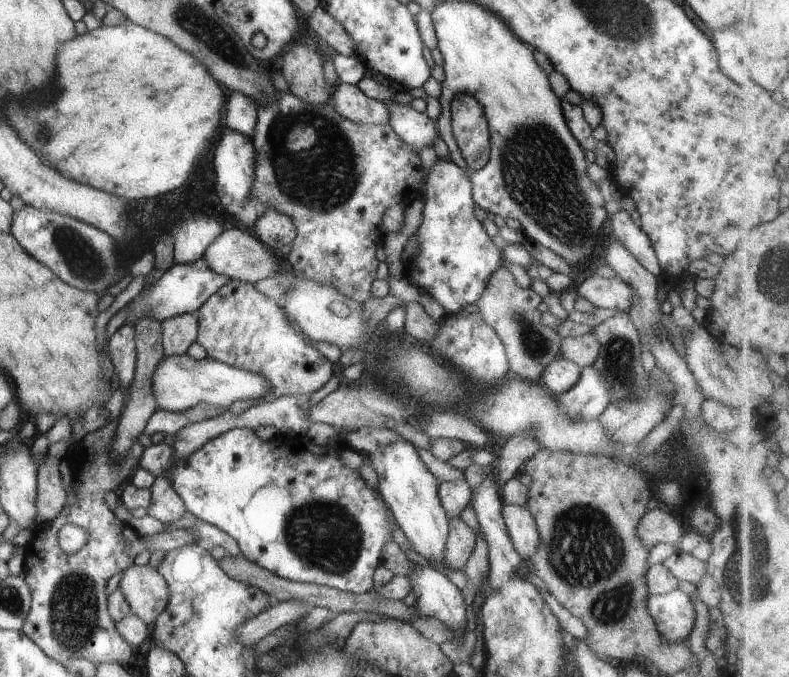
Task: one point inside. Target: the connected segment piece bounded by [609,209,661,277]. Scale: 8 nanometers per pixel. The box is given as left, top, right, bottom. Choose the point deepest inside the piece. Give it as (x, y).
(632, 237)

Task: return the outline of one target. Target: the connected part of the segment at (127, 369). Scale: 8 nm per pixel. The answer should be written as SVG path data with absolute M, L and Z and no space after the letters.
M124 323L119 327L108 344L111 361L118 370L120 387L124 392L124 404L127 399L127 390L133 381L137 361L137 346L135 345L135 326Z

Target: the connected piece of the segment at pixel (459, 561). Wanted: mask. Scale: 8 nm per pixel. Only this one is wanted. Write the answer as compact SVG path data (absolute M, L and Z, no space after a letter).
M458 516L449 519L449 535L446 541L444 566L450 570L464 568L474 550L477 534Z

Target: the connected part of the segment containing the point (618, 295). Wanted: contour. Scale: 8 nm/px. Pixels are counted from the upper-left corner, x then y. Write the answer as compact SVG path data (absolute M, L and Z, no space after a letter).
M592 275L575 285L580 298L586 299L595 307L615 308L622 312L631 309L633 290L620 277L598 277Z

